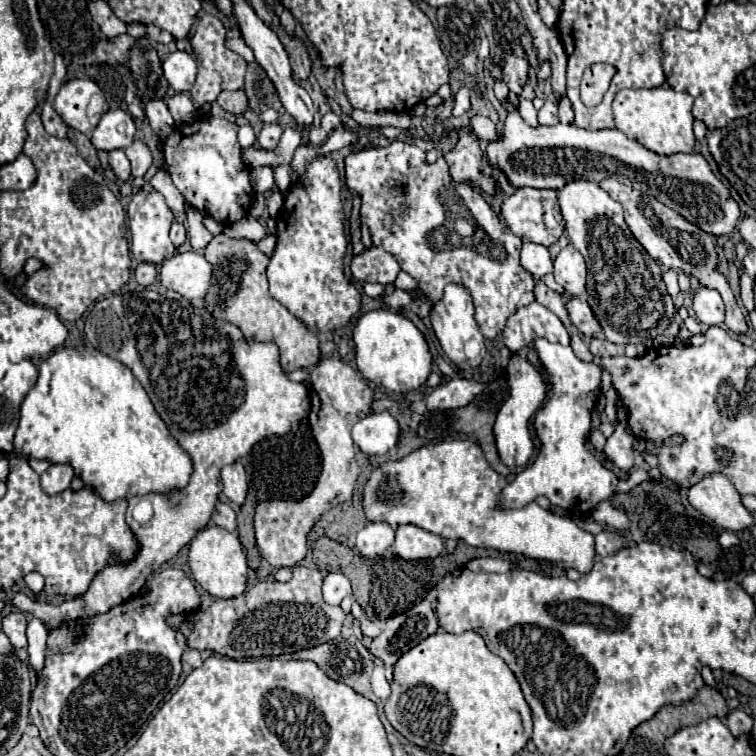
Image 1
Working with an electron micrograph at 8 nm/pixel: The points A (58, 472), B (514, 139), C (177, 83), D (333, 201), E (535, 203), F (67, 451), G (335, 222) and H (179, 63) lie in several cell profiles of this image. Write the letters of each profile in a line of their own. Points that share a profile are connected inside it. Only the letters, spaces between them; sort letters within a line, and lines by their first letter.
A
B
C H
D G
E
F

